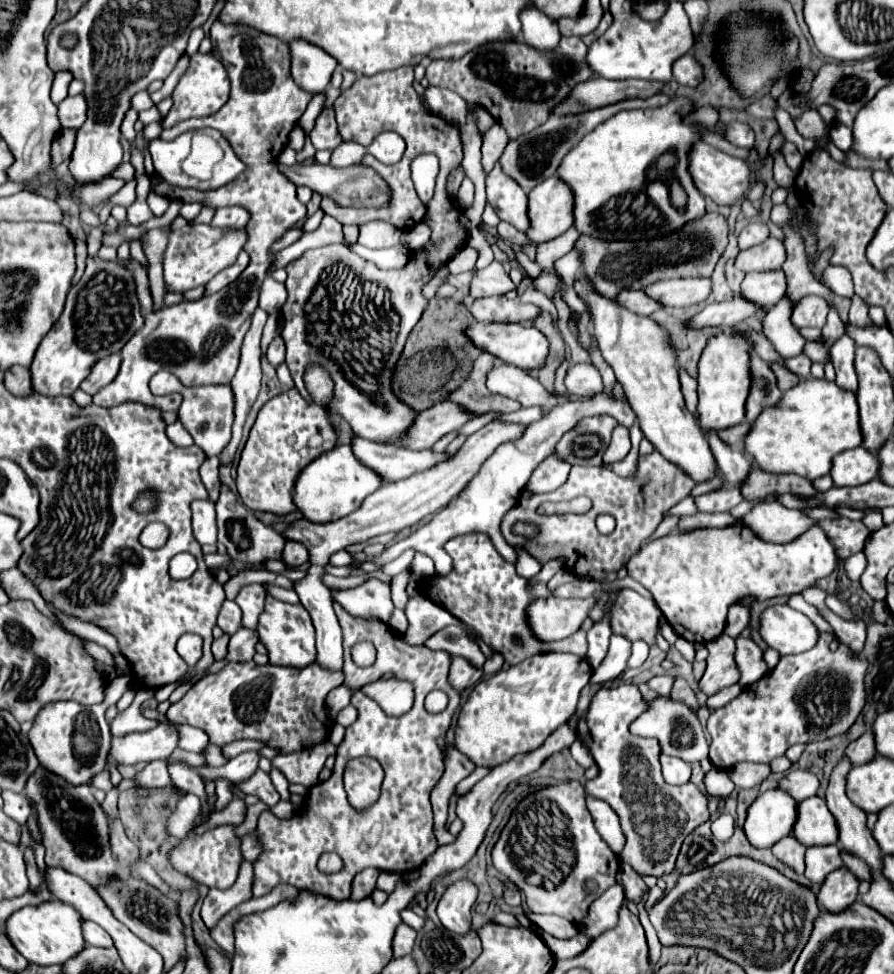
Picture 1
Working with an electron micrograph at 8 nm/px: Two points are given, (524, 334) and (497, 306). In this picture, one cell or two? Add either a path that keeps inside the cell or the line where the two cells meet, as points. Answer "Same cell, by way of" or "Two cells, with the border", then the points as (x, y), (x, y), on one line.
Two cells, with the border (471, 320), (501, 323), (530, 323)

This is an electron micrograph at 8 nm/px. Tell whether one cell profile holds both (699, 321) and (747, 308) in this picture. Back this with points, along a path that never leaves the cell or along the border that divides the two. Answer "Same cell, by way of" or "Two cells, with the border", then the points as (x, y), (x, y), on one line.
Same cell, by way of (723, 310)

